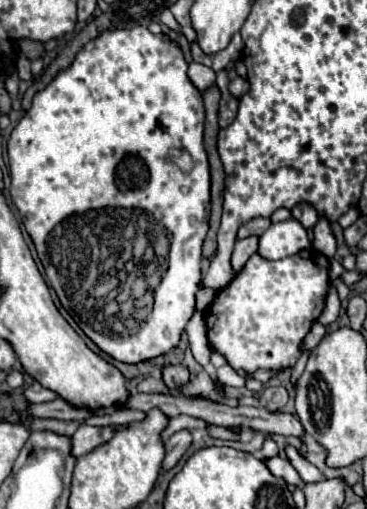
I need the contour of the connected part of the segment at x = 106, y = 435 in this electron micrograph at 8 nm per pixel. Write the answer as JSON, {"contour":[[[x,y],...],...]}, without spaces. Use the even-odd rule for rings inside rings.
{"contour":[[[80,425],[78,431],[72,435],[72,455],[78,459],[86,455],[86,451],[94,451],[94,447],[108,443],[114,437],[110,427],[88,427]]]}

